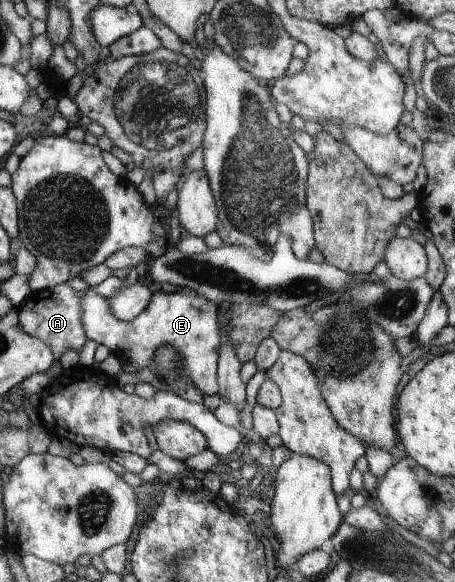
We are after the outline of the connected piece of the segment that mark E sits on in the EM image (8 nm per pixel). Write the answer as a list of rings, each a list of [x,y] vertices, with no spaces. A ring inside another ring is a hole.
[[[94,288],[81,290],[85,301],[84,322],[89,337],[99,345],[104,345],[120,364],[131,364],[137,370],[157,366],[157,354],[162,348],[176,348],[182,354],[182,366],[172,372],[174,379],[188,380],[204,396],[212,396],[220,390],[217,381],[217,367],[223,347],[220,317],[217,305],[201,293],[190,288],[177,288],[164,292],[159,288],[154,298],[140,315],[131,321],[118,320],[107,298],[98,294]]]

